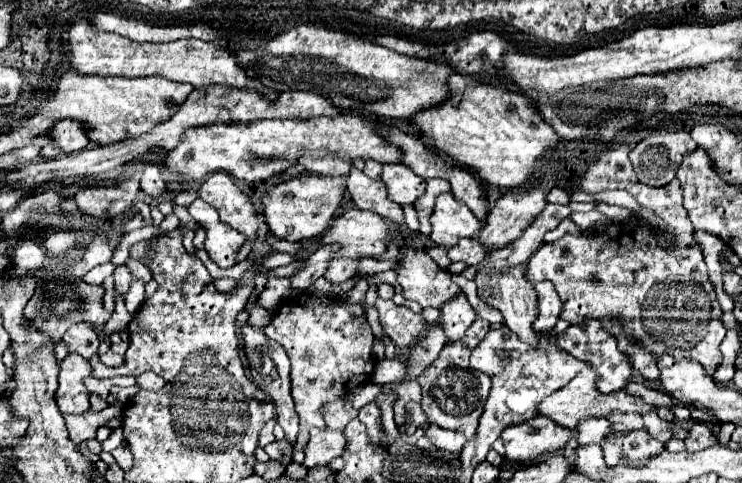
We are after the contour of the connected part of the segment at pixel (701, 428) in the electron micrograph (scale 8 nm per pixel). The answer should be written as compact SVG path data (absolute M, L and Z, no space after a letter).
M696 421L690 427L688 437L684 439L684 443L686 443L686 447L690 451L702 451L702 449L706 449L710 445L716 445L716 437L712 435L712 431L702 421Z

